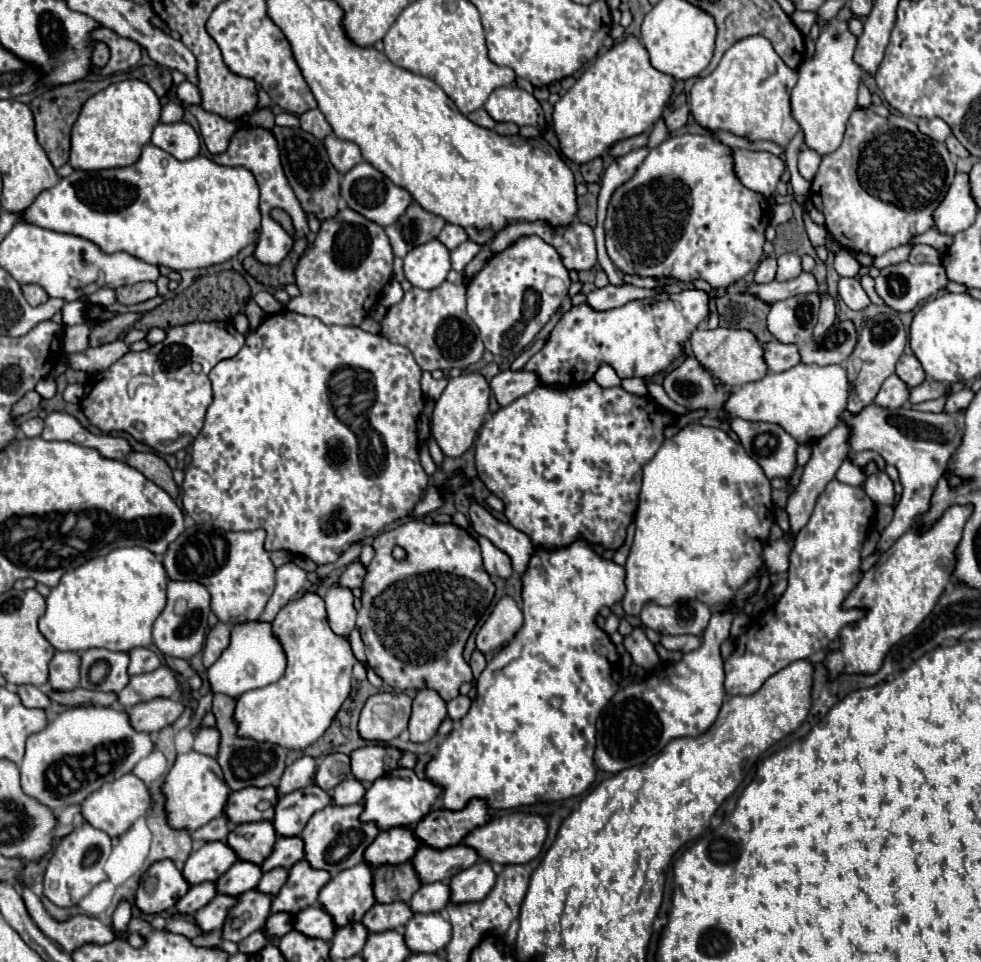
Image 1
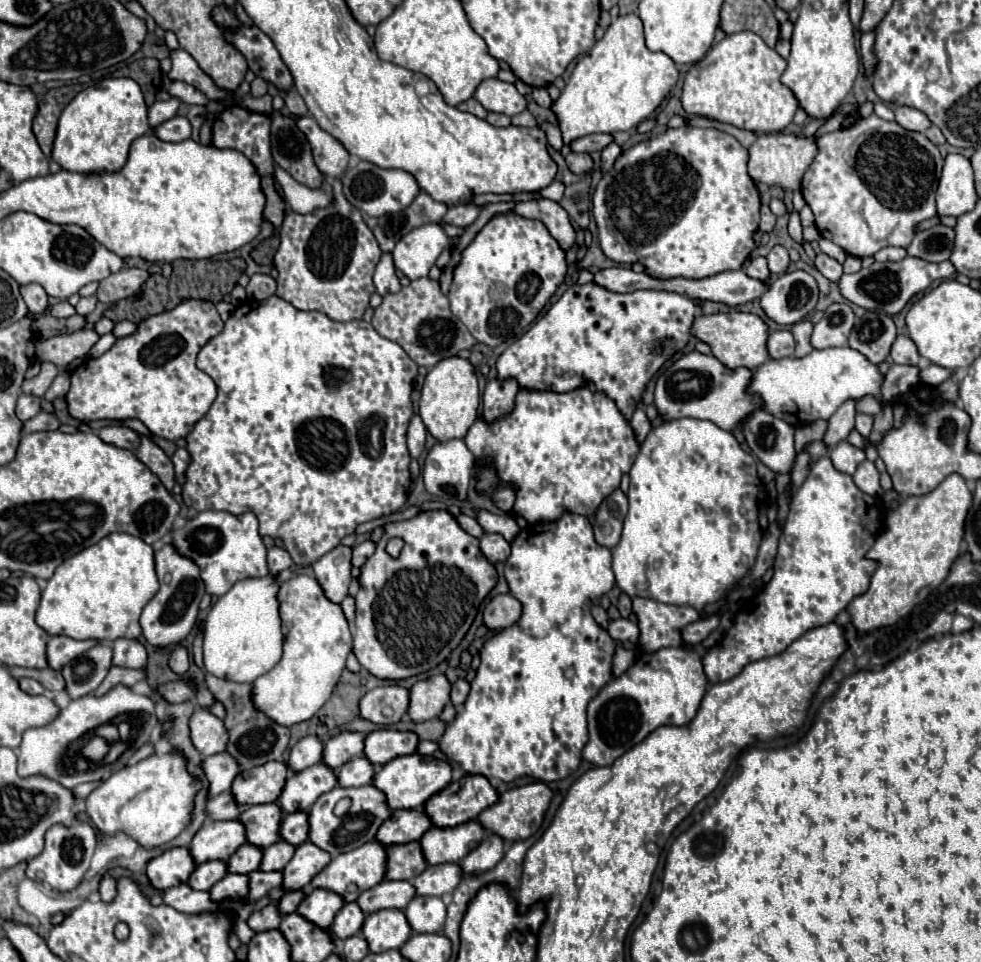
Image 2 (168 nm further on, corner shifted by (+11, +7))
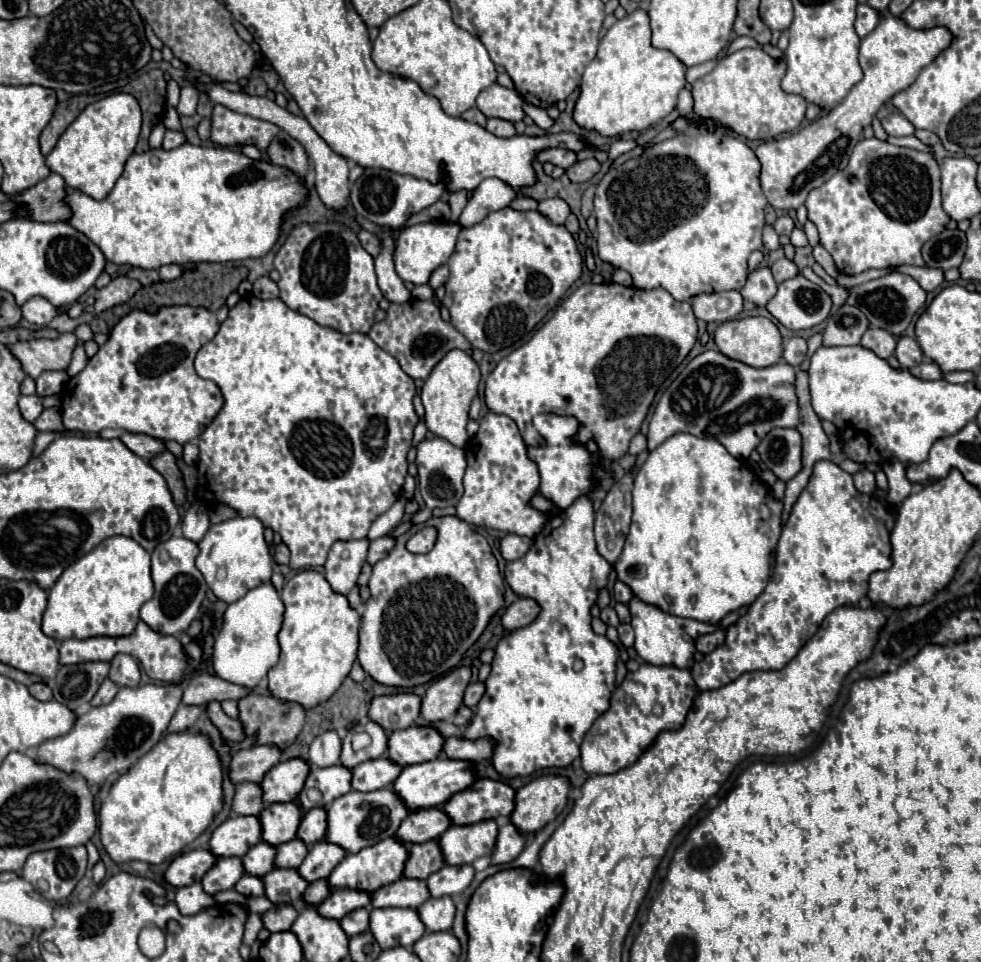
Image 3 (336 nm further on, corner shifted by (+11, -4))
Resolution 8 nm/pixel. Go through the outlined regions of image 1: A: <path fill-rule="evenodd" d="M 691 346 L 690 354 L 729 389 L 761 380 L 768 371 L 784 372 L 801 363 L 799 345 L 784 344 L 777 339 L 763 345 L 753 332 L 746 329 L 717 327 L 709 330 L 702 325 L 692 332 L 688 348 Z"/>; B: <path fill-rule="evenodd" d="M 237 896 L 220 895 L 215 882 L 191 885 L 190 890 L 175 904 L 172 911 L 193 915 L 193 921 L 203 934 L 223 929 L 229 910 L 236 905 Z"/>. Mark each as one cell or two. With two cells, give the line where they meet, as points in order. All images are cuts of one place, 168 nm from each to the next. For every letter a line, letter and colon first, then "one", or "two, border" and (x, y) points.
A: two, border (764, 345), (763, 360), (769, 370)
B: two, border (218, 894), (205, 904), (192, 914)

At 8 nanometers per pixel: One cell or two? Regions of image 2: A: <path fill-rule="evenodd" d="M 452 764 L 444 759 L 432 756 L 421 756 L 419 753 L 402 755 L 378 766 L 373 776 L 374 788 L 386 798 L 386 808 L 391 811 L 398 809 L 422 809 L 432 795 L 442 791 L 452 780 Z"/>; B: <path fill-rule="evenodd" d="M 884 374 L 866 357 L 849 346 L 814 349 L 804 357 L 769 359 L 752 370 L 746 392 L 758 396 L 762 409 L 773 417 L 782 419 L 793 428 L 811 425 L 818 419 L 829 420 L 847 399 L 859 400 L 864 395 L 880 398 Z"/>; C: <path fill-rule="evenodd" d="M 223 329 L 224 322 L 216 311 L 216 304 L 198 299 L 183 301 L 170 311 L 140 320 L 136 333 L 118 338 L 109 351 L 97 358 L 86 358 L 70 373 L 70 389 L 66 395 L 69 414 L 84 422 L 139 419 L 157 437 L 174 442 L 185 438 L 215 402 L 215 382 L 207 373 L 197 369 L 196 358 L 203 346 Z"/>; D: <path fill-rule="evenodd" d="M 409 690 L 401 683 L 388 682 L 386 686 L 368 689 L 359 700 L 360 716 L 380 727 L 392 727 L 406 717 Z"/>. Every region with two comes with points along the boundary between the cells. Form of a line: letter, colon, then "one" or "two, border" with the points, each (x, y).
A: one
B: one
C: one
D: one

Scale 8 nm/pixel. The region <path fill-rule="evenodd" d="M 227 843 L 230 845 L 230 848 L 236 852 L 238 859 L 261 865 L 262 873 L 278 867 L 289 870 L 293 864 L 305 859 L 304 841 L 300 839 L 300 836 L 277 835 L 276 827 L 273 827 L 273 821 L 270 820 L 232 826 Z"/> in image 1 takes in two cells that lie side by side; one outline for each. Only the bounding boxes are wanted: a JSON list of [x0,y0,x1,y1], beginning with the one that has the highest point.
[[227,820,278,865],[262,836,305,873]]

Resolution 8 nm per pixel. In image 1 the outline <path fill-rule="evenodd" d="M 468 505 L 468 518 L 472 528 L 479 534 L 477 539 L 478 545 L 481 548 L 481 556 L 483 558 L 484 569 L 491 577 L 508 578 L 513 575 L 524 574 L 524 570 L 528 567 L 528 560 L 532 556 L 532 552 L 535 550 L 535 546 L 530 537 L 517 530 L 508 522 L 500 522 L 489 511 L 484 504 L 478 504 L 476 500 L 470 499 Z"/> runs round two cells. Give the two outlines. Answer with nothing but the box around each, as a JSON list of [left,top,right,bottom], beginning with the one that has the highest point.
[[468,499,535,574],[477,536,513,578]]

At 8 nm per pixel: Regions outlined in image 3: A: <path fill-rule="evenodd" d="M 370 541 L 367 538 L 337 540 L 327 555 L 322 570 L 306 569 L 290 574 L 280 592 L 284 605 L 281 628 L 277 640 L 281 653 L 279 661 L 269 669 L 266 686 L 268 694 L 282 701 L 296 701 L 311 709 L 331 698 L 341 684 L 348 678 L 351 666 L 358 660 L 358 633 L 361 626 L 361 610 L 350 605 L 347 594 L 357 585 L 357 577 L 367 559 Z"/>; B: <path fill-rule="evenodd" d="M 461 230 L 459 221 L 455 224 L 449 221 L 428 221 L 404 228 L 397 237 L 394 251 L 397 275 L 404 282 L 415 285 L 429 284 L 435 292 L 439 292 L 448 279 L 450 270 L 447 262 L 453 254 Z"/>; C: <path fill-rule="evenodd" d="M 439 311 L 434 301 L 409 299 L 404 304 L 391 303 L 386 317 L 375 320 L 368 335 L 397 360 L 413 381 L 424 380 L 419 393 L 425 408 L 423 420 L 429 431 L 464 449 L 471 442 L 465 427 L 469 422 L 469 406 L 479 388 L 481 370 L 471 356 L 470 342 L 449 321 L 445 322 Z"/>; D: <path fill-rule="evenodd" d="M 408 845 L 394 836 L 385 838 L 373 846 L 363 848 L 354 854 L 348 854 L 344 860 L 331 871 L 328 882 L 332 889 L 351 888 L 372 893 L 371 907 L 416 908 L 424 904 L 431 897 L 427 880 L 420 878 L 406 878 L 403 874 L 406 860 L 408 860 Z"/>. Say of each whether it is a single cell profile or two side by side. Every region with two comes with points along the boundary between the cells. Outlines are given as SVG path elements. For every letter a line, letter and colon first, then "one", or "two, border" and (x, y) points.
A: two, border (322, 569), (328, 584), (335, 591), (345, 595)
B: two, border (446, 265), (444, 263), (439, 265), (428, 277), (428, 283)
C: two, border (470, 355), (458, 347), (451, 348), (430, 370), (424, 381)
D: two, border (403, 876), (379, 887), (372, 893)

